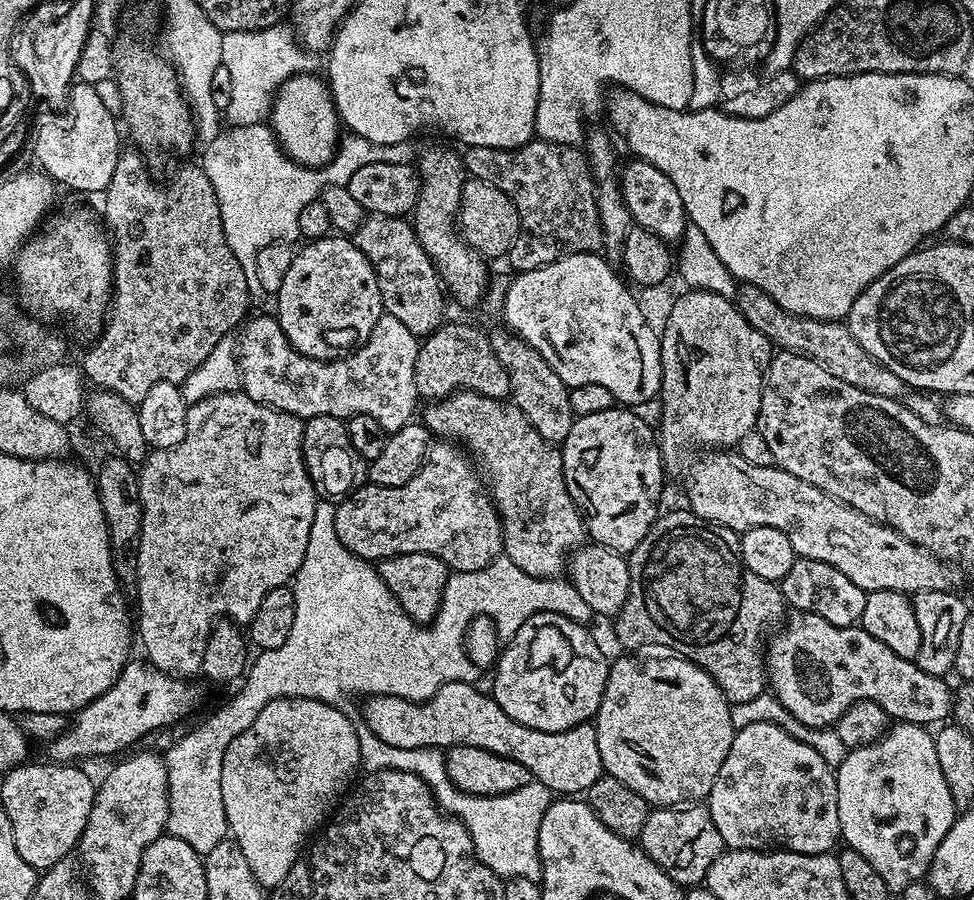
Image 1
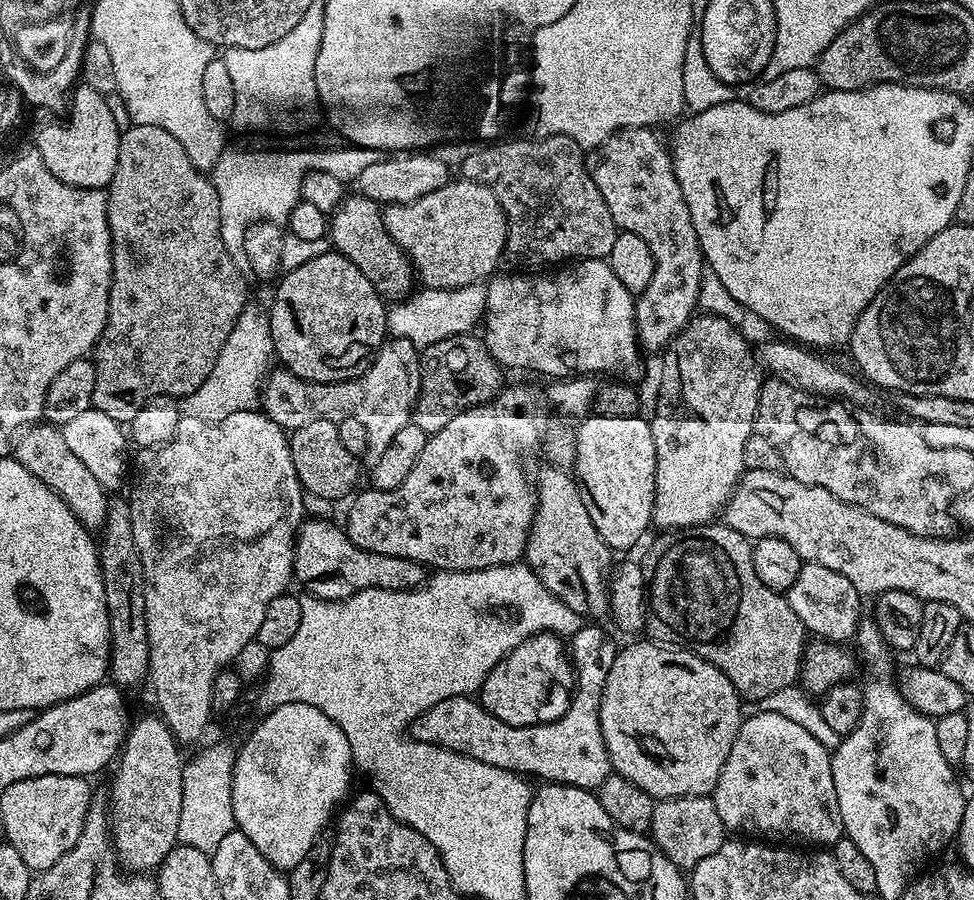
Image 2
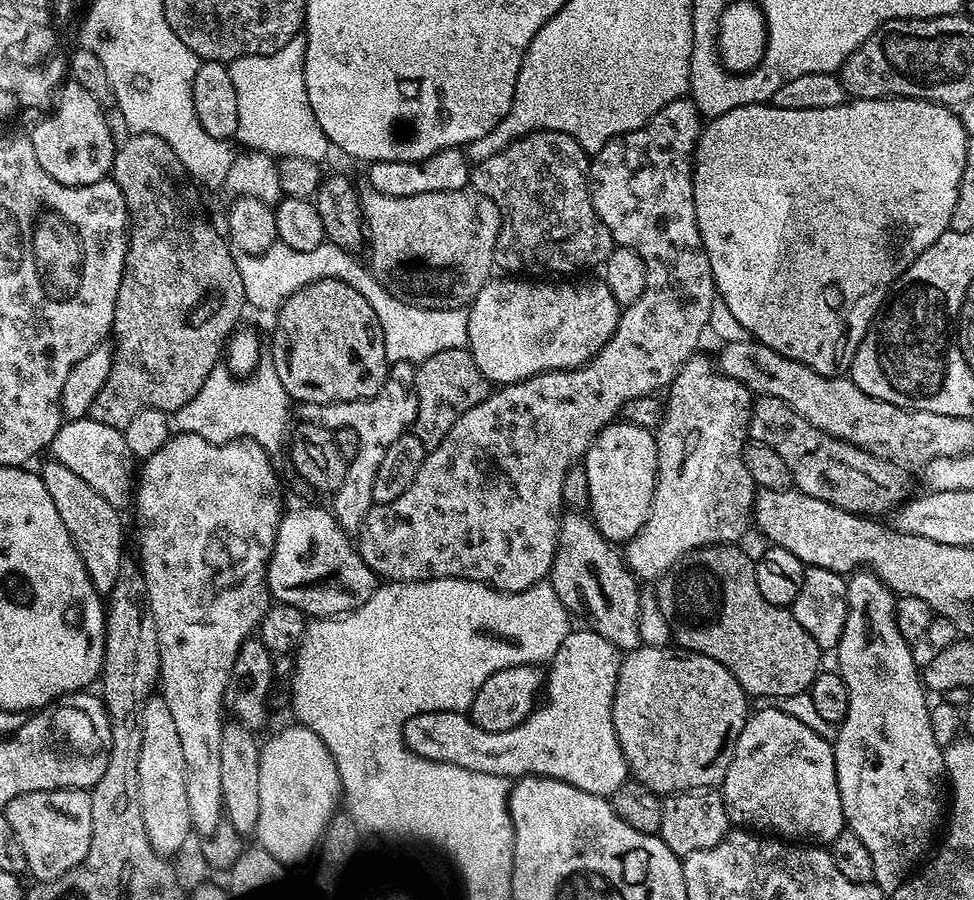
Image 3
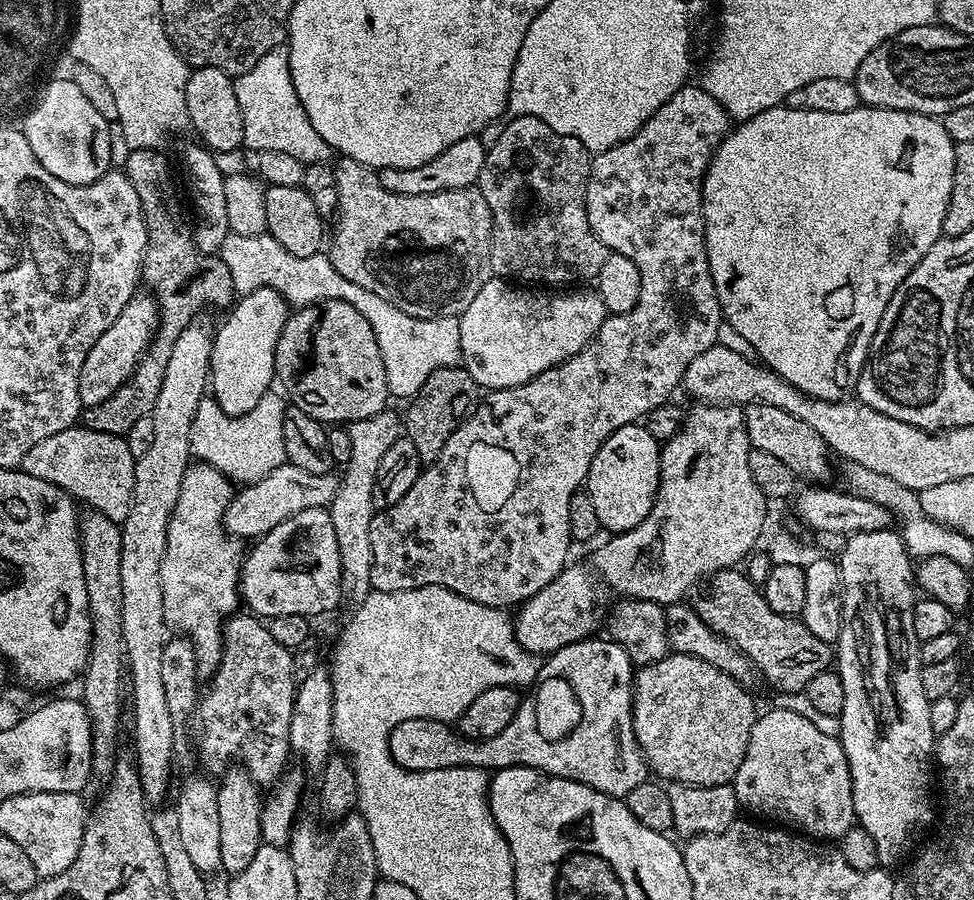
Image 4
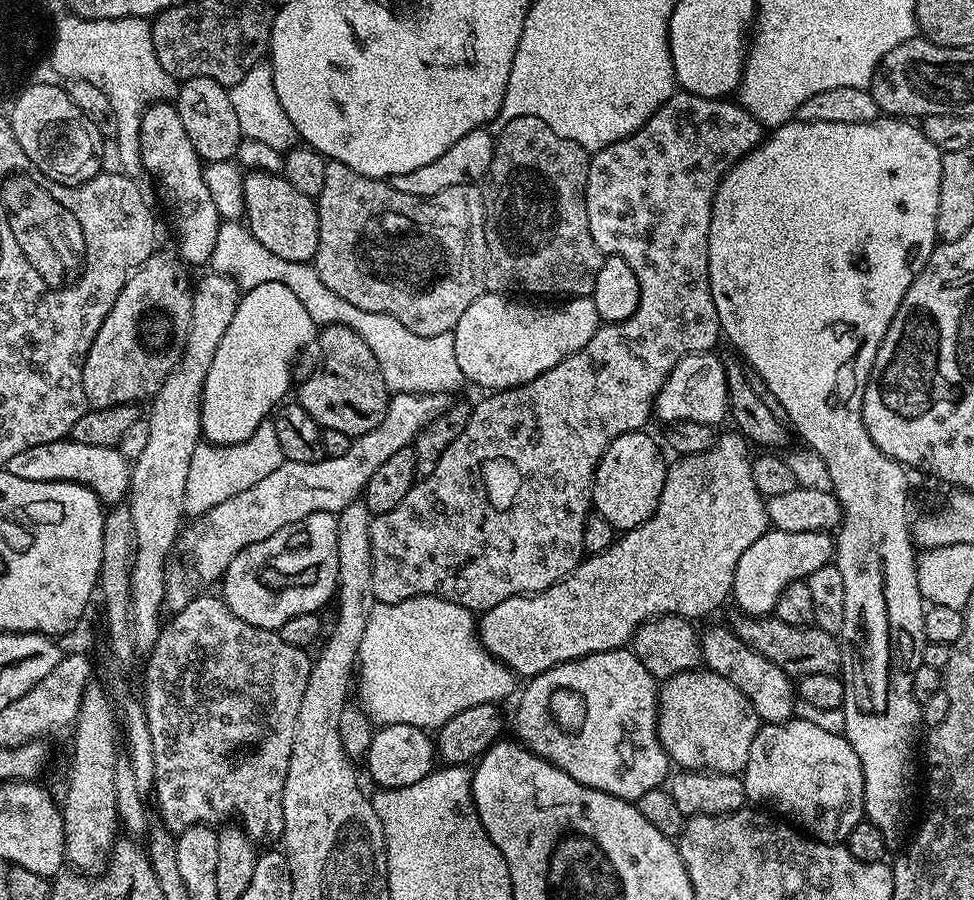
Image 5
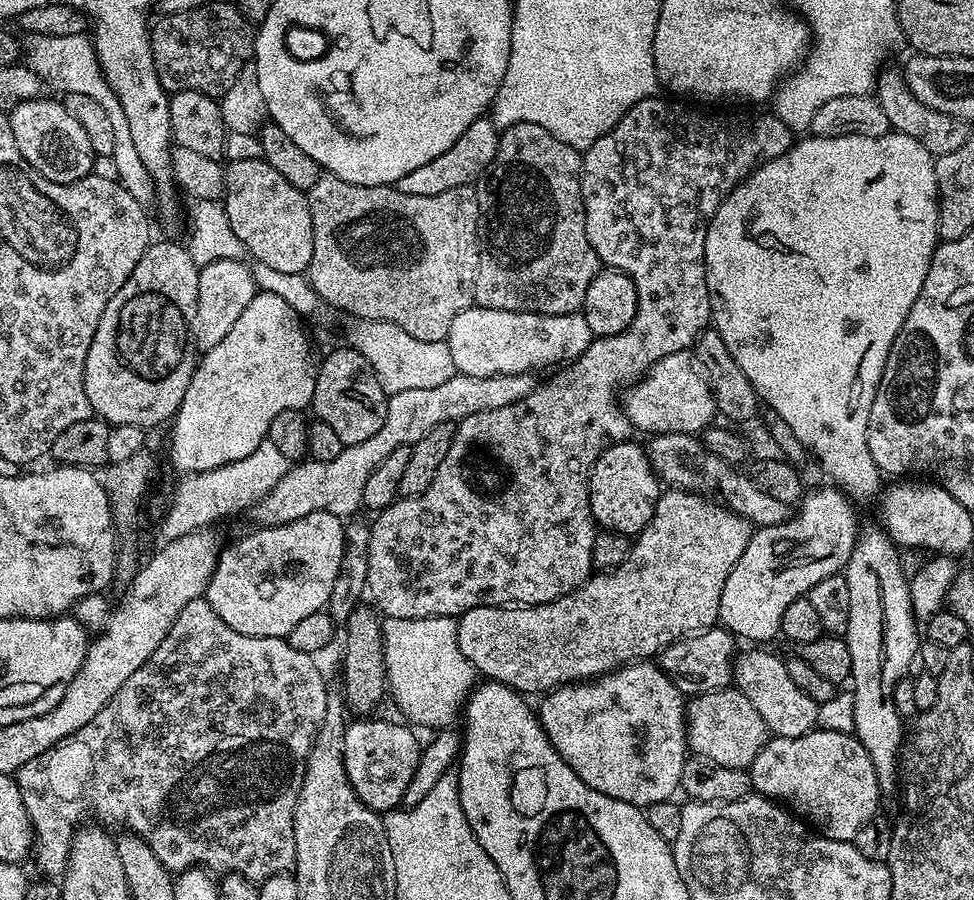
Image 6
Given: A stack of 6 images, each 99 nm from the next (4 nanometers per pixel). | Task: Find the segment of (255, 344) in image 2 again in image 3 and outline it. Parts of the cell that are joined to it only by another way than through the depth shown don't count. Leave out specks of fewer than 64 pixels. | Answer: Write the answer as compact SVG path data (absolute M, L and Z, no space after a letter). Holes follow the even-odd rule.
M264 354L251 374L237 378L227 367L217 366L210 370L210 378L202 382L202 390L174 413L174 424L180 432L198 434L215 444L229 444L232 440L253 440L270 454L285 447L290 432L288 424L290 398L274 370L271 355Z

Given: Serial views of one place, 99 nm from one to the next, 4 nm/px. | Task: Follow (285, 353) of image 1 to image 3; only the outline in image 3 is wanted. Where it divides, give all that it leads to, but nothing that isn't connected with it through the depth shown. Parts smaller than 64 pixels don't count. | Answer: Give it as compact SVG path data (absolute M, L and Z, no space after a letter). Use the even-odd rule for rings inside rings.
M392 364L388 381L368 400L330 402L329 404L299 405L299 419L305 424L317 424L323 428L349 428L358 434L358 454L348 465L342 486L331 497L330 511L342 530L349 534L359 533L366 514L371 510L374 498L374 477L378 475L378 465L398 437L411 429L416 420L418 398L416 397L416 368L407 364Z

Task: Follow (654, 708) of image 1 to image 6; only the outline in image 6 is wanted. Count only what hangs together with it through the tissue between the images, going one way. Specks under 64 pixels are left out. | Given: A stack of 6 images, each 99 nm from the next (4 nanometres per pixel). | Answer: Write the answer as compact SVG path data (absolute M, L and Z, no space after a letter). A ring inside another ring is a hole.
M732 686L691 697L686 704L686 723L689 749L703 760L718 762L718 766L751 769L754 758L758 758L758 750L762 750L770 738L762 714Z

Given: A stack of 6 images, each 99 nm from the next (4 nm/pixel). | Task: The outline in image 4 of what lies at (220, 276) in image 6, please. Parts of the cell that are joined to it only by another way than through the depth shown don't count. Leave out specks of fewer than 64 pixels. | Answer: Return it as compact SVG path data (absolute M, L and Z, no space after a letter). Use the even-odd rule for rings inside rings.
M193 322L187 328L182 330L170 350L170 358L166 362L166 370L162 374L162 390L158 390L158 402L154 406L151 418L154 422L154 442L150 445L150 450L142 454L136 461L136 473L134 474L134 488L132 505L129 508L129 514L123 523L120 524L120 533L122 534L122 638L124 639L124 655L127 663L130 665L130 678L132 674L132 734L136 738L136 756L134 763L136 772L140 776L140 785L144 791L145 797L149 801L160 800L168 792L168 779L172 776L172 751L176 748L176 724L177 721L172 715L170 706L166 702L166 686L162 686L162 650L166 650L170 639L170 629L164 618L162 610L162 578L160 577L160 567L162 566L162 554L166 552L166 530L170 522L170 514L174 510L174 502L178 500L178 490L182 488L182 478L186 474L190 463L190 453L192 447L188 439L190 438L190 422L194 418L194 410L198 410L198 402L206 398L206 393L210 388L210 373L212 371L212 341L213 333L208 332L208 328L201 322Z

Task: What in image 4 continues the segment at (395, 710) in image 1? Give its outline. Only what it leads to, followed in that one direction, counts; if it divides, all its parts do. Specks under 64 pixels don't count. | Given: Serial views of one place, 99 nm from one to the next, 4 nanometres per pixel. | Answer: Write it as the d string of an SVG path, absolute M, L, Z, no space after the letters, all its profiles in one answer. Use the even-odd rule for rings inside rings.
M589 638L579 640L570 646L562 646L556 652L551 653L543 661L540 672L536 676L534 687L520 701L520 707L512 716L512 720L502 730L502 734L494 734L494 738L486 738L485 740L469 740L467 736L460 735L459 731L451 723L442 720L431 720L430 718L410 718L406 722L398 722L394 726L394 730L390 734L390 742L388 749L392 755L392 760L398 762L398 766L402 766L411 772L425 772L426 770L442 770L443 768L460 768L474 767L485 770L499 770L502 768L536 768L540 772L546 773L548 776L556 776L561 782L571 782L574 784L585 784L594 790L598 790L607 796L617 798L627 798L630 790L634 790L634 786L645 783L646 765L644 755L640 753L640 747L636 741L634 734L634 726L632 725L632 681L634 679L634 665L632 660L626 654L626 650L622 645L616 643L611 638L603 638L604 640L596 640L597 638Z

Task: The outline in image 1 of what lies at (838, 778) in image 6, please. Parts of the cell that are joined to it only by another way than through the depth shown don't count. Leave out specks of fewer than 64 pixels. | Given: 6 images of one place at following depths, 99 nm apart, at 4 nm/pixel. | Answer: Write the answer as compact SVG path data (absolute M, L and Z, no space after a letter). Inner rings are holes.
M759 720L745 728L738 728L732 739L730 754L714 778L706 807L718 834L722 834L725 849L751 848L753 850L787 850L811 856L823 856L841 843L838 818L838 786L833 765L827 764L806 742L798 742L786 730L771 720Z

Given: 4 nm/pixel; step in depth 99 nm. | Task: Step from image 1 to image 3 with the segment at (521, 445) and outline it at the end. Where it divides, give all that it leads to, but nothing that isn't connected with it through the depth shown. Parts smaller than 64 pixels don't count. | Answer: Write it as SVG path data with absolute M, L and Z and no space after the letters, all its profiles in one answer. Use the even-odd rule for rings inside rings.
M583 512L563 513L560 536L556 539L556 557L552 563L550 583L569 613L585 616L587 627L602 634L621 653L641 647L640 594L641 585L633 576L623 555L615 552L610 541L596 529Z

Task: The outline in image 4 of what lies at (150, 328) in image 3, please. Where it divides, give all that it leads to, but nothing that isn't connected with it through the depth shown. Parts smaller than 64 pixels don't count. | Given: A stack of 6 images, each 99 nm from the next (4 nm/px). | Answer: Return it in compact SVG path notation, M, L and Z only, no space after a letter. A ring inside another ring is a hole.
M131 149L126 154L128 156L124 173L138 193L138 202L142 202L148 235L142 280L145 285L148 283L147 291L154 297L158 309L158 327L151 346L132 373L132 379L114 390L114 394L106 398L106 402L98 402L98 406L83 409L83 427L101 431L102 434L127 437L130 426L134 426L138 418L151 416L158 402L158 390L162 390L162 374L166 370L170 350L182 330L199 317L196 315L203 308L227 309L234 300L230 270L226 270L219 255L207 256L194 246L193 225L188 225L188 220L184 217L184 208L180 205L180 196L176 193L170 166L165 156L157 150Z

